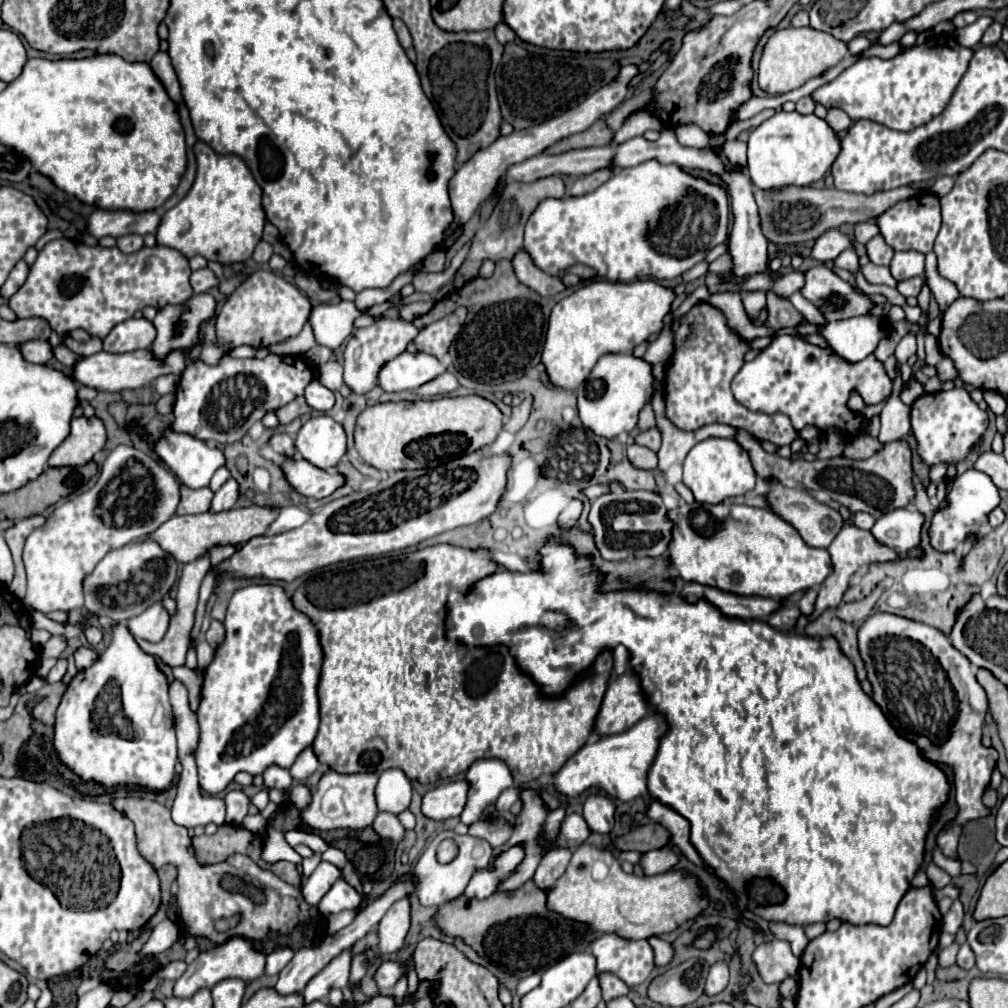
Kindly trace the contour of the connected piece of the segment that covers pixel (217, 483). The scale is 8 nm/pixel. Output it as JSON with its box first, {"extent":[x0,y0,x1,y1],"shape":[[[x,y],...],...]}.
{"extent":[210,467,230,491],"shape":[[[220,467],[220,469],[214,473],[212,481],[210,481],[210,489],[212,489],[212,491],[218,491],[228,479],[230,479],[230,471],[228,471],[226,467]]]}

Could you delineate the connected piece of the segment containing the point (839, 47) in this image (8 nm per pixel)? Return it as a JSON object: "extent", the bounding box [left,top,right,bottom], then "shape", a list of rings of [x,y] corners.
{"extent":[756,27,848,95],"shape":[[[812,27],[776,29],[764,45],[756,79],[762,91],[766,91],[768,95],[780,95],[780,93],[798,89],[812,77],[820,77],[826,69],[842,61],[846,53],[848,53],[846,43],[834,39],[824,31],[816,31]]]}

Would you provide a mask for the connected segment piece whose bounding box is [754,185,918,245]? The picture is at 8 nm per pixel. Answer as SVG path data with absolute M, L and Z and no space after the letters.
M754 187L754 197L760 207L760 219L762 219L762 231L768 241L788 245L788 243L800 243L800 241L814 241L824 231L840 227L842 223L858 223L858 221L870 221L876 219L876 215L882 215L888 211L888 207L896 205L898 201L910 199L918 191L914 187L898 187L890 191L880 191L874 195L858 195L838 189L814 189L814 187L786 187L784 191L762 191Z

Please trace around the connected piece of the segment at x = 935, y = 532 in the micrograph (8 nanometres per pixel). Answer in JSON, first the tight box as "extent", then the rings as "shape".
{"extent":[930,469,1000,553],"shape":[[[968,469],[960,477],[954,479],[952,489],[946,495],[946,507],[938,509],[932,515],[930,521],[930,545],[940,553],[956,551],[968,537],[974,537],[974,541],[982,539],[980,523],[988,521],[988,515],[1000,505],[1000,493],[998,487],[992,483],[992,479],[976,469]]]}

